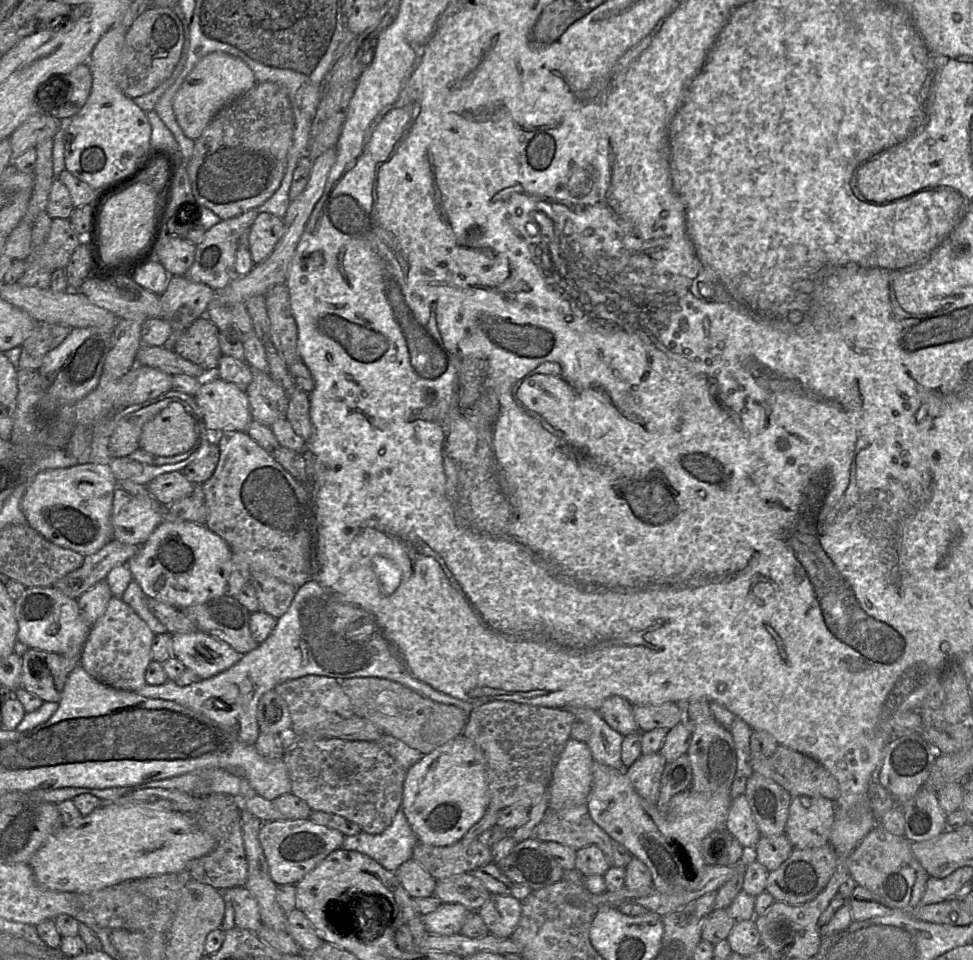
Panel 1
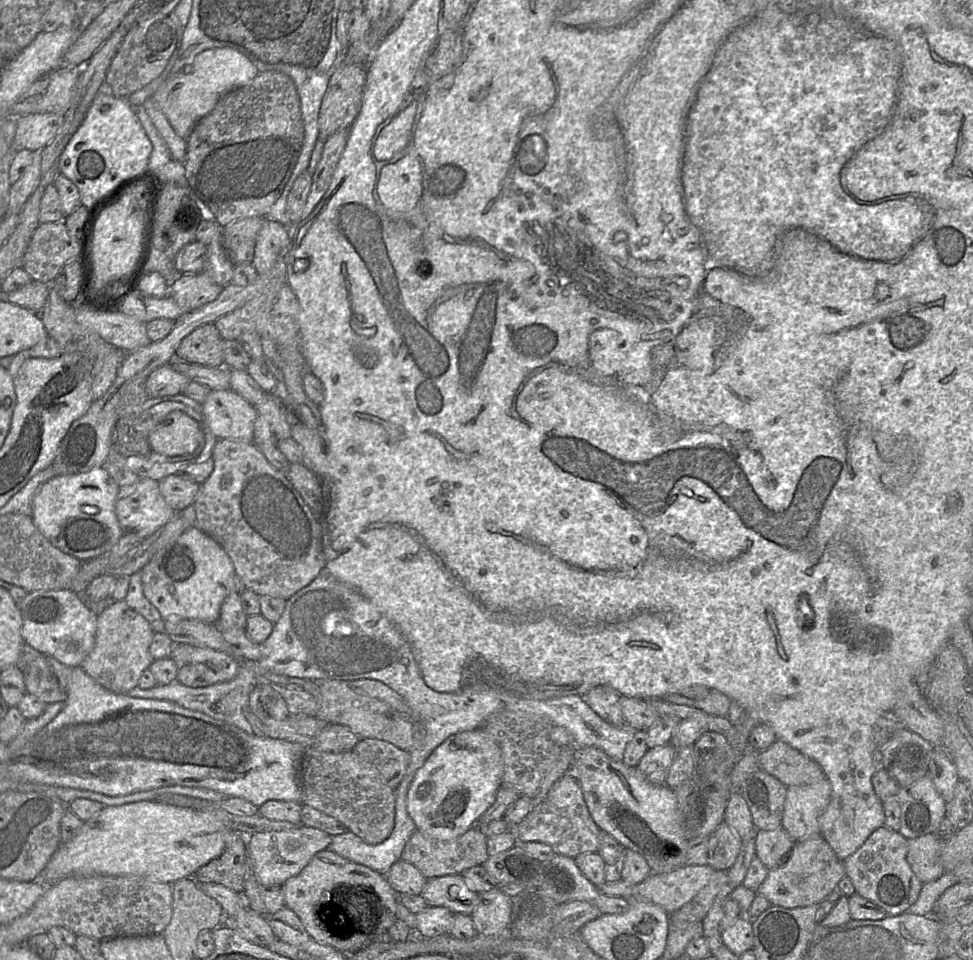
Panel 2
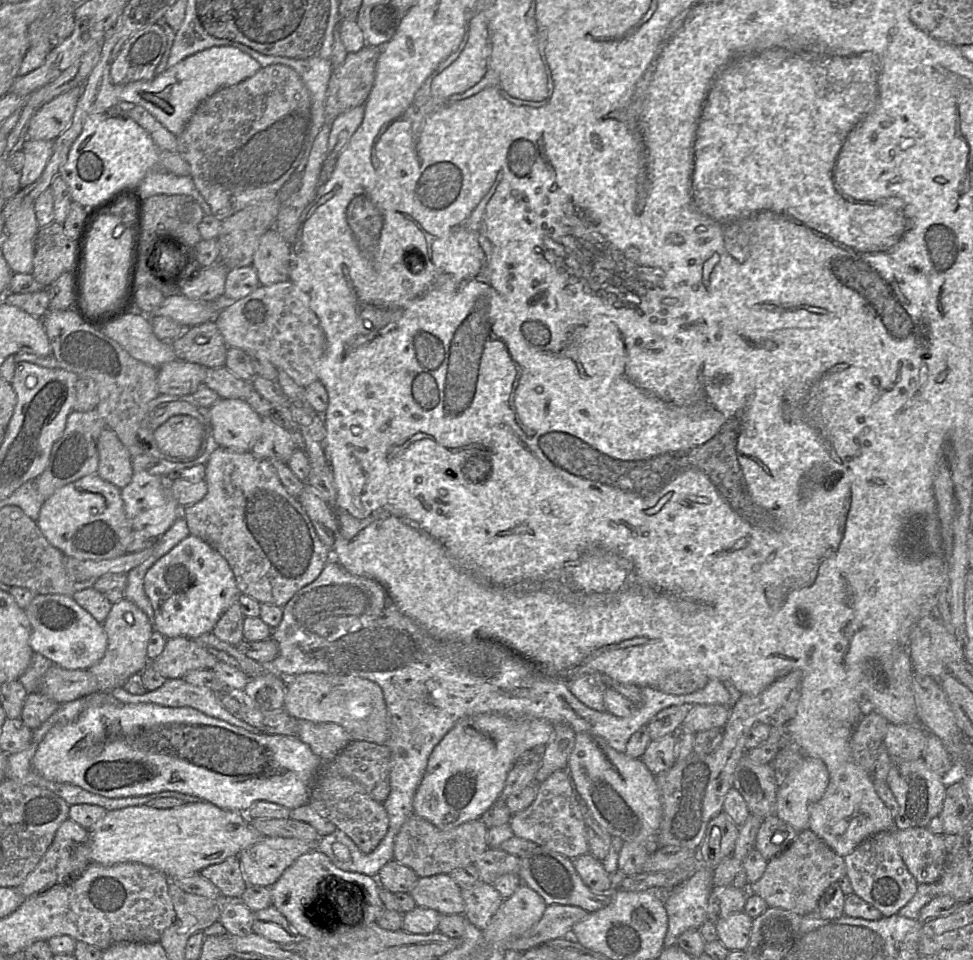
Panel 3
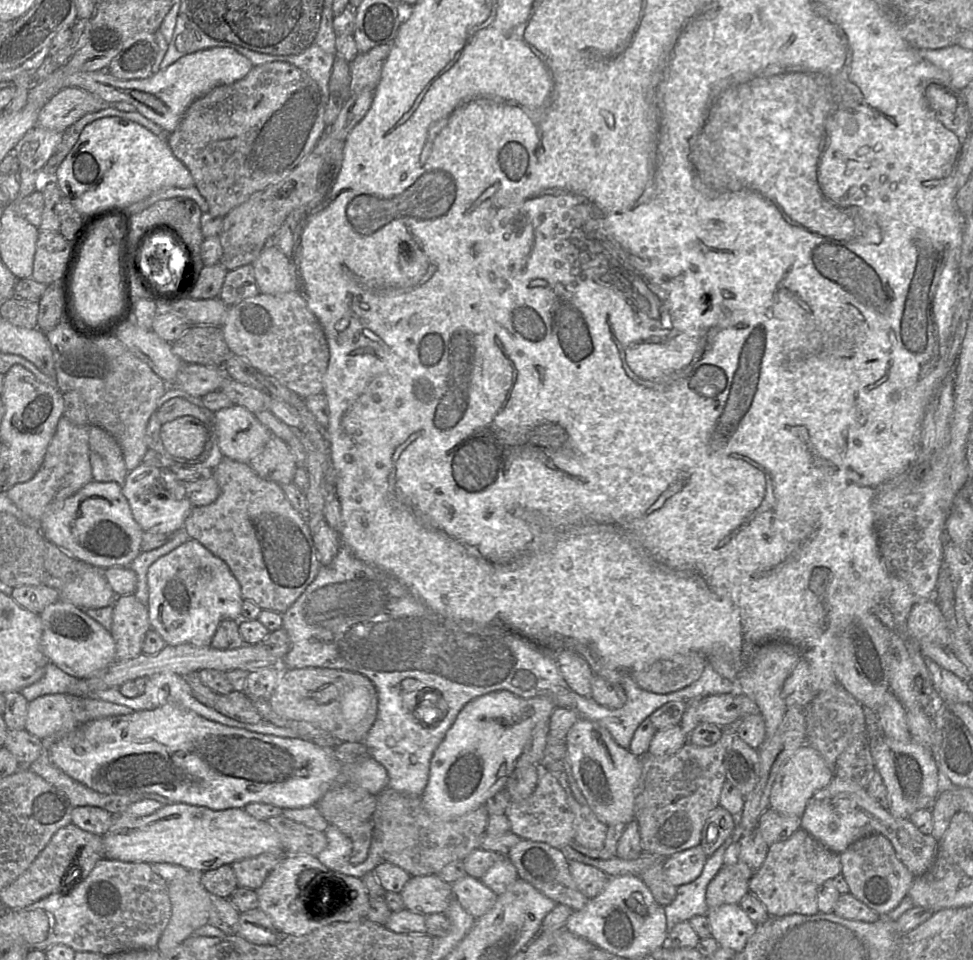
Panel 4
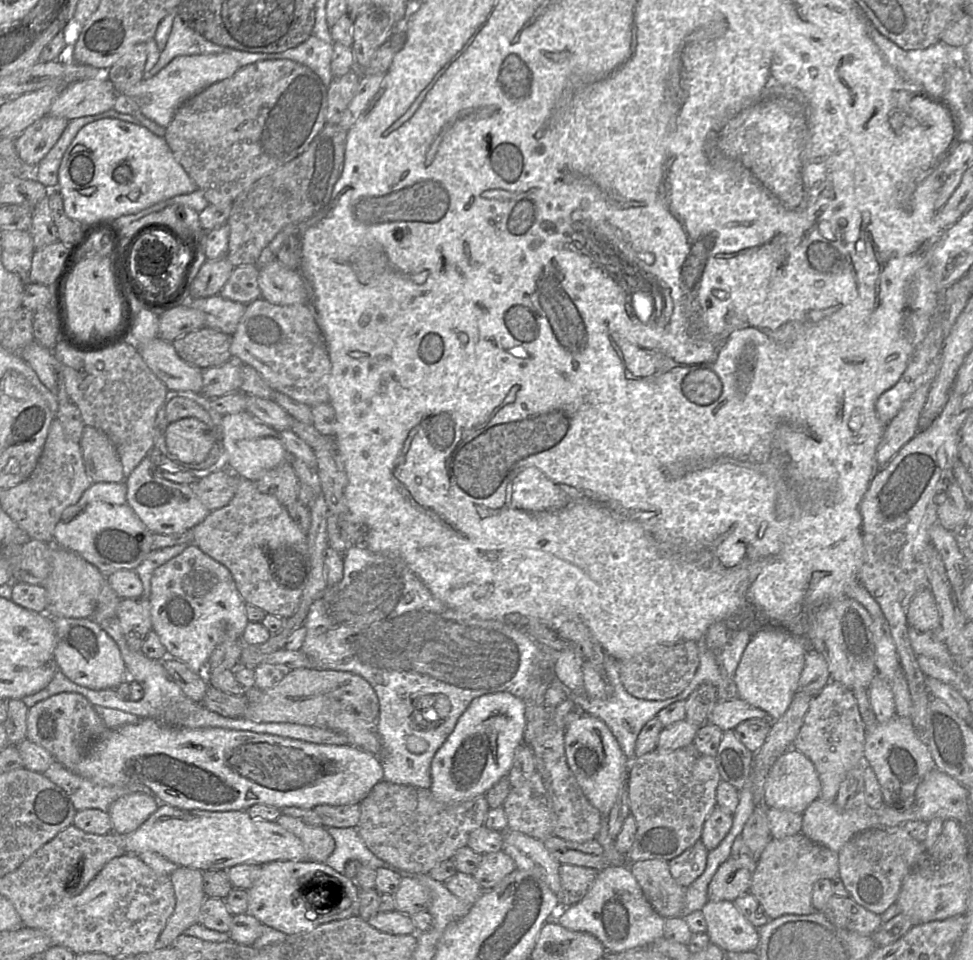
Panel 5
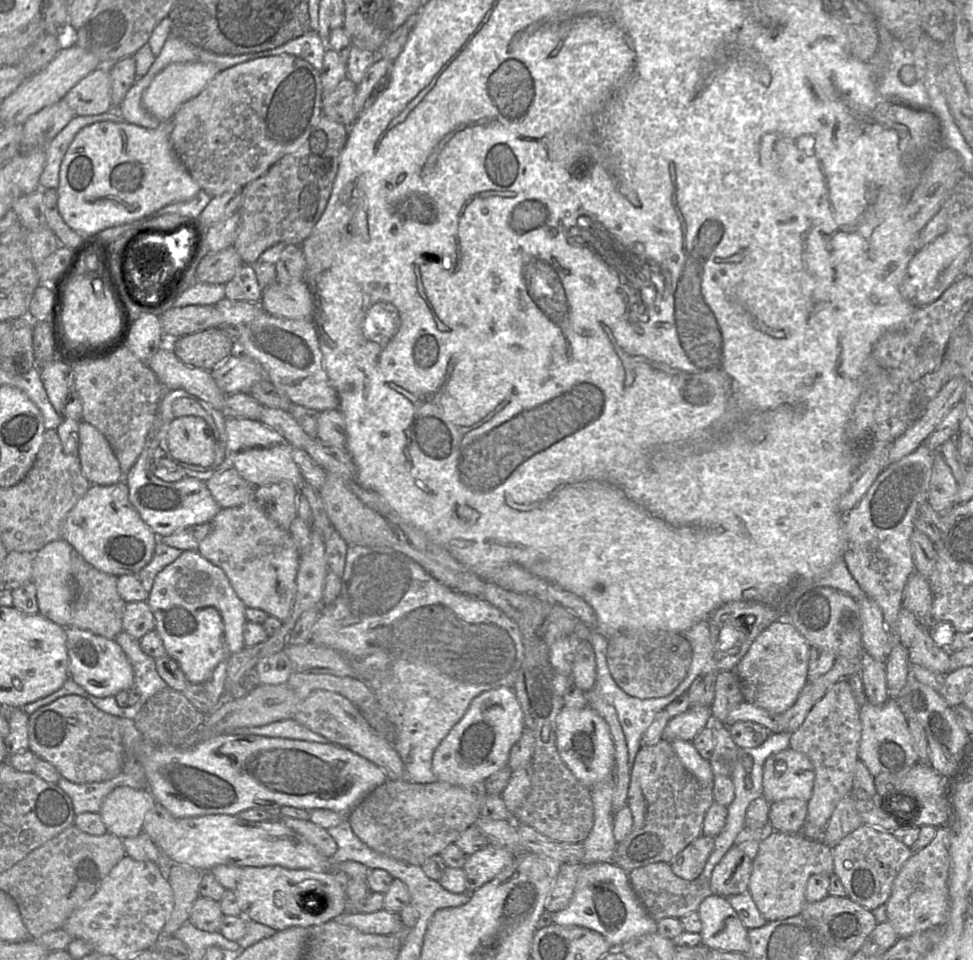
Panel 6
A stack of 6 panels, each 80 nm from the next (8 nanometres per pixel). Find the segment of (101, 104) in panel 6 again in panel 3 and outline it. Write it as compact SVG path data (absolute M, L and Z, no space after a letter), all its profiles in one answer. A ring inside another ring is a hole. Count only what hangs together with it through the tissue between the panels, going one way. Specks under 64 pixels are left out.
M79 87L64 92L42 106L31 118L27 138L54 141L71 124L78 100Z

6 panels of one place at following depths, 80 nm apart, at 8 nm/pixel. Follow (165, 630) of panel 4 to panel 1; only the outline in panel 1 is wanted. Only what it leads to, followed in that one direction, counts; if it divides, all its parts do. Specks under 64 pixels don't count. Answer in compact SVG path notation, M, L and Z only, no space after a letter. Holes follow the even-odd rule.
M166 507L163 509L164 520L127 563L143 592L148 597L179 609L227 593L232 551L226 541L205 524L165 520Z

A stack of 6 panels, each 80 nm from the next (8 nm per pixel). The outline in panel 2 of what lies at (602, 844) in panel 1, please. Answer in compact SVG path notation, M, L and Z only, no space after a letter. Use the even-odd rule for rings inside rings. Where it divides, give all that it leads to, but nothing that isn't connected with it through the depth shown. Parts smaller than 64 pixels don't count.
M566 772L553 784L546 798L540 804L534 806L528 815L514 827L514 832L519 842L545 843L551 846L557 854L575 858L582 853L598 851L601 829L590 815L579 783L572 773Z

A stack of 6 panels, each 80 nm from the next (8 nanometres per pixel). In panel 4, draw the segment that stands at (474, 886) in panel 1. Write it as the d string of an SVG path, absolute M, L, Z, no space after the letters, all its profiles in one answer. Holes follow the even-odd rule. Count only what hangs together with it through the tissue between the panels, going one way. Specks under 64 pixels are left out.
M438 875L411 876L400 894L405 909L422 915L444 913L454 898L451 884Z

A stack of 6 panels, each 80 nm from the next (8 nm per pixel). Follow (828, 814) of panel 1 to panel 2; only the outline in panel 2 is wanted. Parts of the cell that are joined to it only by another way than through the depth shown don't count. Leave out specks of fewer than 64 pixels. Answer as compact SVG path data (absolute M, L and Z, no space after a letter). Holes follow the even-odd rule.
M825 777L815 783L787 787L782 827L796 842L820 834L819 818L831 795L831 785Z

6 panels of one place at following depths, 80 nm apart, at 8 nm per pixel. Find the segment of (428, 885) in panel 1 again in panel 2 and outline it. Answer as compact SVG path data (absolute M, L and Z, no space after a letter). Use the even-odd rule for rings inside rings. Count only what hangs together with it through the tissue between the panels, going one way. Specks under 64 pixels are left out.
M401 859L384 875L398 894L420 895L428 880L416 866Z

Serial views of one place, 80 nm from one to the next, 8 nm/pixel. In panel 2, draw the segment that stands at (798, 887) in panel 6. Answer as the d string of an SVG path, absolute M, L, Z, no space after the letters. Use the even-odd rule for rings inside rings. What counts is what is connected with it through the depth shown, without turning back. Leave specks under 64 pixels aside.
M820 835L796 841L785 861L768 871L767 877L755 891L772 905L796 908L819 904L846 876L844 861L841 860Z

